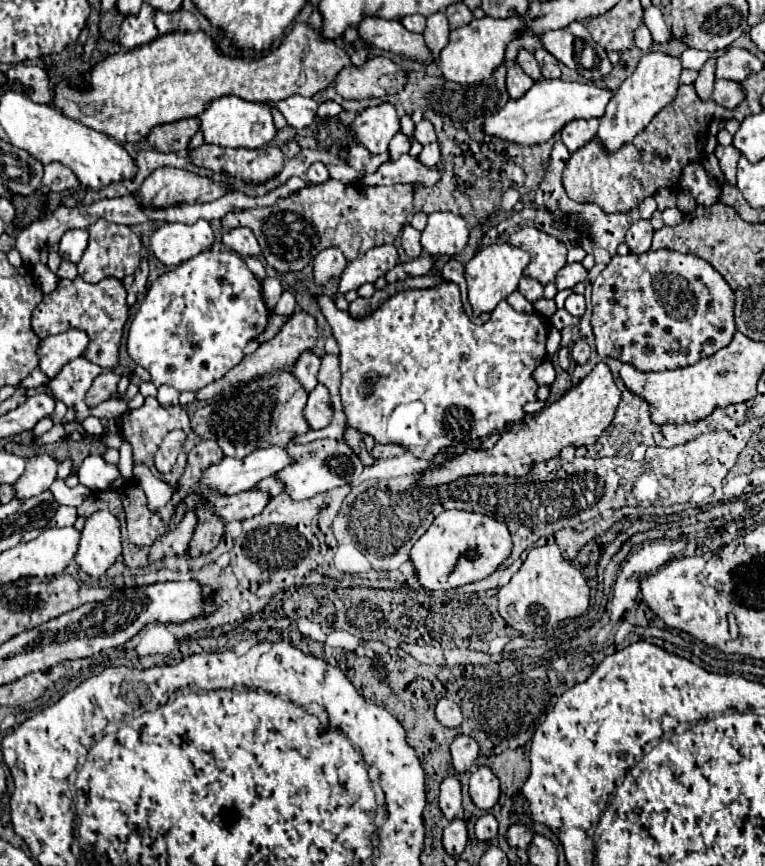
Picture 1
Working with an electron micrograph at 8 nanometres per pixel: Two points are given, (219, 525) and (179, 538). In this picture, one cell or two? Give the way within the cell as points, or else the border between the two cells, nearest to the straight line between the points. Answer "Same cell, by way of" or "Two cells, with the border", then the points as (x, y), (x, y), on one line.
Two cells, with the border (187, 552), (189, 542), (191, 542), (191, 538), (193, 538), (195, 528), (198, 524), (197, 514)

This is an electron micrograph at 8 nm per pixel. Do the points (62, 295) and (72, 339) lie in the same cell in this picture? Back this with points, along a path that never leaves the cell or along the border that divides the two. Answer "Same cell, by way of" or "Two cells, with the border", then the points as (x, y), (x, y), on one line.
Two cells, with the border (41, 340), (46, 340), (49, 336), (66, 332), (71, 328), (83, 330), (89, 336), (89, 345), (85, 357)

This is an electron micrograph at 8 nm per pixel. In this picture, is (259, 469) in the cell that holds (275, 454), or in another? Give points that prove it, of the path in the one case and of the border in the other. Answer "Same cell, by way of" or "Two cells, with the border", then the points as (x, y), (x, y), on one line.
Same cell, by way of (265, 462)

